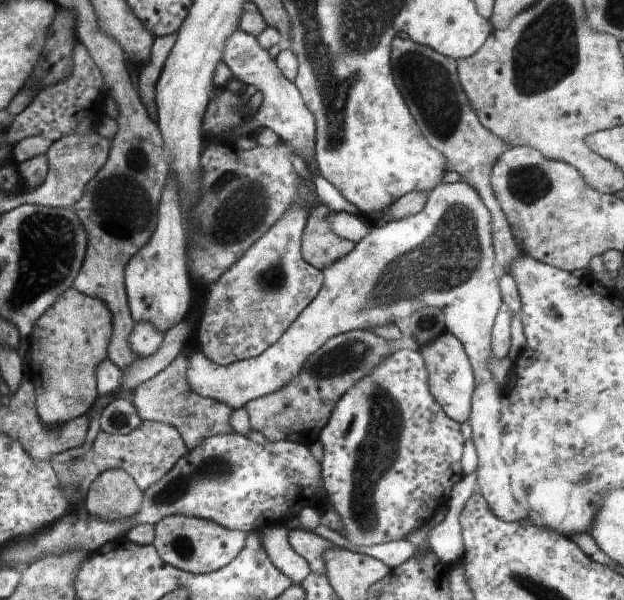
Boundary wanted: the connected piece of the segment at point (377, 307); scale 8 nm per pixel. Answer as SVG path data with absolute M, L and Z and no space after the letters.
M469 182L441 183L430 191L428 201L424 209L412 217L400 219L400 221L388 221L371 226L370 231L362 237L353 252L348 253L333 265L322 269L326 273L326 285L322 285L322 293L318 293L318 301L298 317L298 325L274 345L274 349L268 349L261 356L254 359L236 361L228 366L220 366L209 361L204 354L198 352L188 353L186 361L186 377L190 390L201 397L220 401L224 405L237 410L249 404L255 398L269 396L285 387L305 366L314 353L318 352L322 345L333 340L340 333L353 330L368 330L380 325L398 324L400 321L409 320L413 312L427 305L438 307L444 312L446 318L446 331L456 337L466 353L473 371L474 392L472 393L470 416L468 422L472 428L472 438L476 454L478 454L478 469L476 483L478 493L492 507L502 521L521 522L528 519L526 511L520 507L520 503L514 499L510 483L510 471L498 451L492 453L492 457L484 457L482 447L494 445L498 449L496 433L492 429L498 427L500 419L500 393L498 385L501 384L490 366L490 343L493 343L492 325L496 324L496 313L500 307L500 291L498 291L498 277L494 273L494 249L492 239L491 217L485 207L478 191Z

